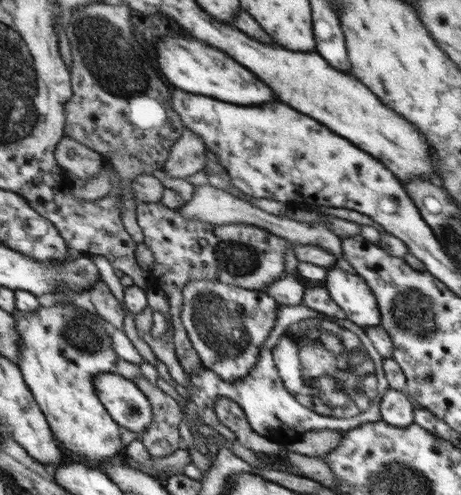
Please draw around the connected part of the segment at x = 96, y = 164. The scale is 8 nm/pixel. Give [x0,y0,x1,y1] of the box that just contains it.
[57,136,102,180]

